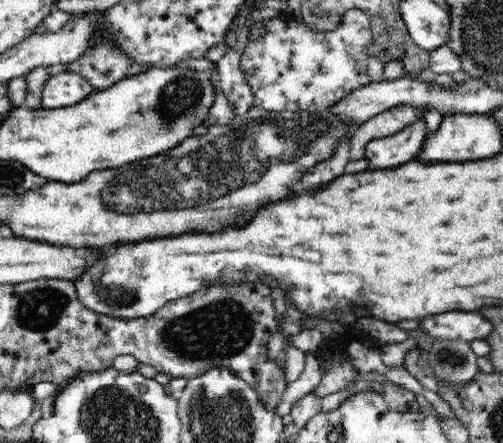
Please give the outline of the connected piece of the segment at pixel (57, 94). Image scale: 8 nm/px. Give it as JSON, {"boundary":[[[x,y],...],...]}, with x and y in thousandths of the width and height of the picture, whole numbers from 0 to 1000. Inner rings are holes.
{"boundary":[[[137,156],[113,169],[101,169],[89,183],[85,242],[91,246],[145,242],[191,205],[163,163]]]}

